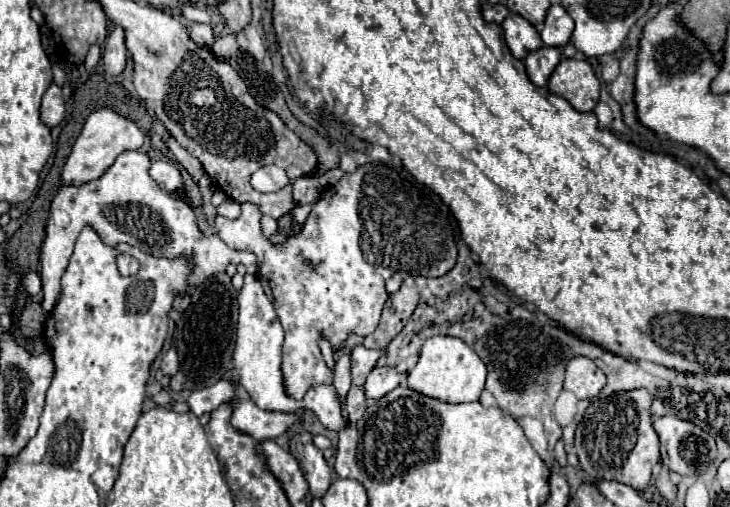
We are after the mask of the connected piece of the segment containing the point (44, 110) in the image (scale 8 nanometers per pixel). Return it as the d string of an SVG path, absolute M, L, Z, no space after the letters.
M51 84L47 88L47 92L43 94L43 102L41 102L41 120L47 126L57 126L61 120L65 118L65 102L63 102L63 94L61 88L57 84Z

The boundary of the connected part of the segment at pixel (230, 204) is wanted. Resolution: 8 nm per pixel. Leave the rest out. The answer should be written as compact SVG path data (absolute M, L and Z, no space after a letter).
M227 200L217 208L217 214L223 218L239 218L239 210L241 206L235 200Z

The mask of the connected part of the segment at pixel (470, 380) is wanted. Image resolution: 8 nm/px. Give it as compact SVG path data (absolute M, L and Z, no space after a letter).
M433 336L429 338L419 352L417 366L409 372L407 384L411 390L451 404L461 402L475 402L481 396L481 390L485 388L487 368L481 362L481 358L471 350L461 338L455 336Z

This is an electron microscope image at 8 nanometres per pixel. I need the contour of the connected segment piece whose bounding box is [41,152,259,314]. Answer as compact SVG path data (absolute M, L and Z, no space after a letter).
M123 152L117 156L115 164L95 182L83 186L61 186L51 202L51 212L47 220L47 238L41 248L41 284L43 284L43 310L49 314L61 294L59 280L67 268L73 252L73 244L79 232L91 224L99 238L115 248L121 242L137 246L153 256L177 258L191 256L195 270L189 276L191 286L199 286L205 278L225 272L229 264L245 264L249 274L257 274L257 258L251 252L231 250L217 234L205 236L195 222L191 206L169 192L161 190L157 182L149 176L151 160L143 152Z

